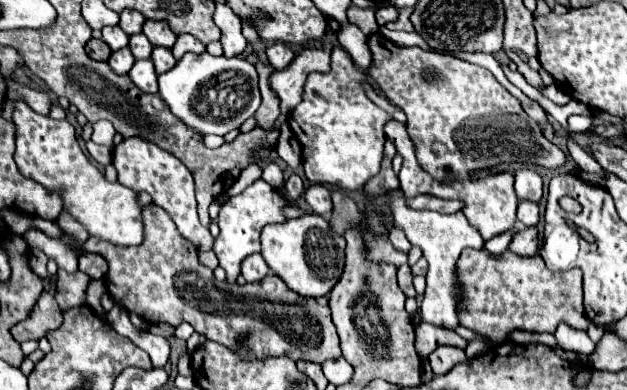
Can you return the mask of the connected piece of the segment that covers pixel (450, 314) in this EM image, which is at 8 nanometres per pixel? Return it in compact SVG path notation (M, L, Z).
M401 188L387 190L385 200L387 200L387 210L391 212L391 218L393 218L393 226L401 228L405 232L407 240L413 246L419 246L423 250L423 258L429 262L427 290L425 290L425 296L421 302L419 316L423 318L423 322L431 322L435 326L443 326L449 330L459 328L461 326L459 314L461 314L461 304L463 304L463 288L459 284L455 262L459 260L459 254L463 248L483 248L481 234L465 220L463 212L439 214L439 212L409 208Z

